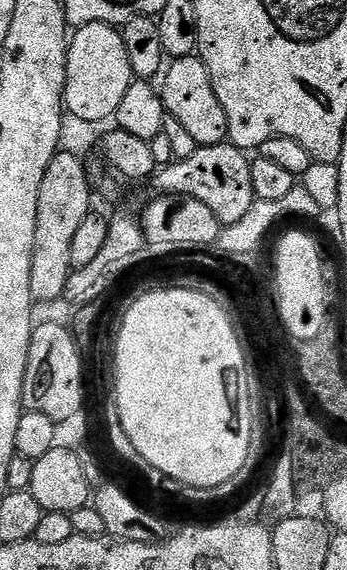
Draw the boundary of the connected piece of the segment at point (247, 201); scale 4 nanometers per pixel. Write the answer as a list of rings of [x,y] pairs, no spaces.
[[[230,141],[212,146],[200,146],[193,156],[180,158],[158,171],[159,186],[164,195],[182,196],[201,200],[217,216],[224,227],[244,219],[245,212],[256,200],[253,192],[252,159],[244,151],[231,145]]]

